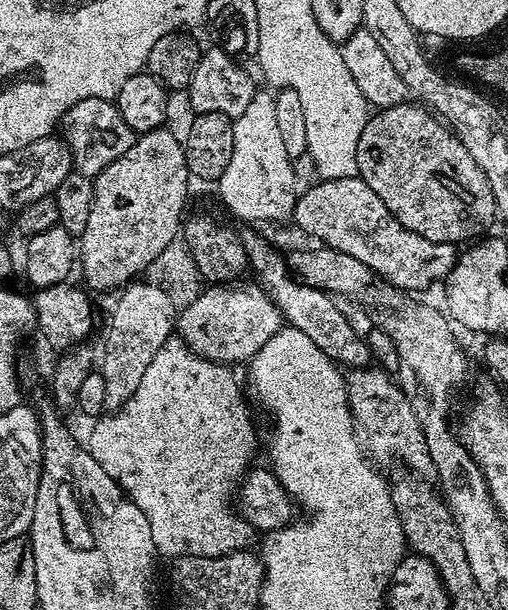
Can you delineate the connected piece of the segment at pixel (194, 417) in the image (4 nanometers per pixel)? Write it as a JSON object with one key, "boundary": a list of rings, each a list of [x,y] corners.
{"boundary":[[[171,336],[160,348],[160,352],[156,352],[156,356],[152,356],[152,364],[148,364],[148,372],[144,372],[144,380],[140,380],[140,386],[136,388],[136,392],[132,392],[130,399],[123,406],[119,406],[113,412],[99,417],[93,423],[93,426],[95,425],[94,431],[90,434],[90,442],[88,441],[90,455],[94,457],[96,464],[100,464],[100,468],[104,468],[104,472],[108,472],[108,476],[112,476],[112,480],[118,482],[122,491],[134,501],[136,508],[140,508],[140,512],[144,512],[144,516],[148,516],[148,524],[152,528],[154,549],[161,557],[163,554],[164,557],[170,558],[169,560],[224,556],[232,553],[236,548],[245,547],[247,545],[246,541],[252,536],[255,537],[256,534],[254,527],[246,521],[245,517],[236,513],[235,503],[234,506],[230,503],[233,498],[235,501],[242,479],[246,477],[255,461],[255,459],[253,460],[254,445],[258,442],[257,436],[254,435],[254,422],[250,419],[249,412],[246,411],[245,400],[242,399],[242,390],[238,387],[238,382],[234,379],[234,374],[230,370],[233,369],[229,365],[211,362],[210,359],[202,358],[194,353],[182,341],[181,337]]]}

